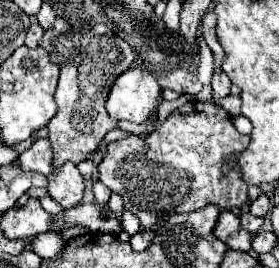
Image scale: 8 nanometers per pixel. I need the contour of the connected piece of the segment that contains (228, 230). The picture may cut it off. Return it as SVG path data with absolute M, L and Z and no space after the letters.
M222 212L216 220L214 232L212 232L218 240L222 240L224 244L228 244L232 250L242 250L248 252L252 248L250 242L250 232L240 228L240 220L232 214L232 212Z

